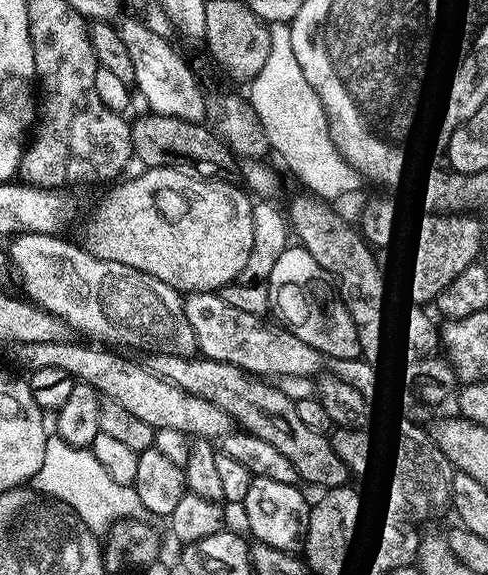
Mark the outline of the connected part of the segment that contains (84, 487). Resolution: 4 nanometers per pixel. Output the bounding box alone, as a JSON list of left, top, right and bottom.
[31,434,147,534]

